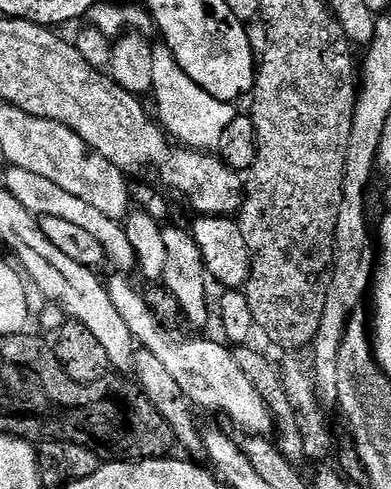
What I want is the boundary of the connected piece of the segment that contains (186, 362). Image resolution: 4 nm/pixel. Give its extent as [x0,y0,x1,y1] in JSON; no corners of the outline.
[106,272,274,435]

